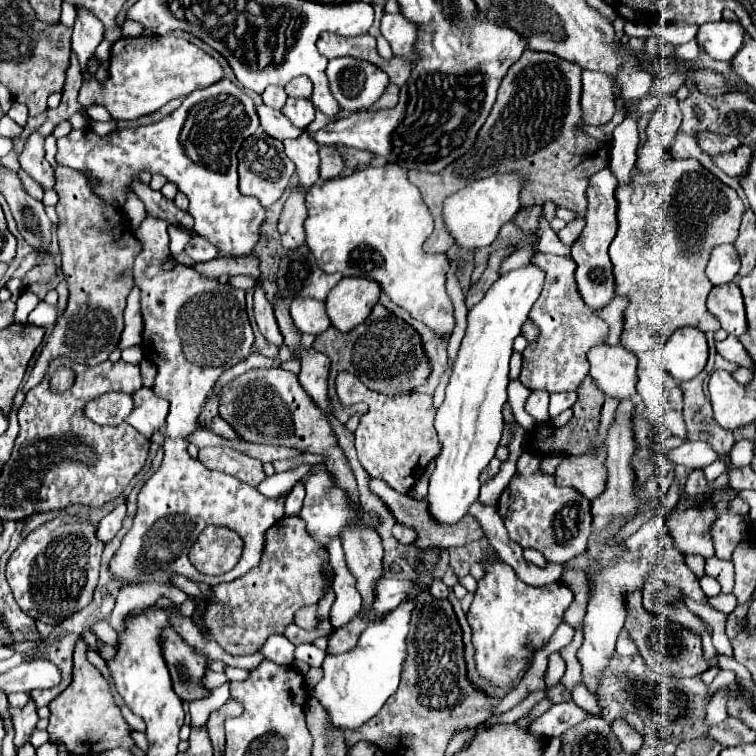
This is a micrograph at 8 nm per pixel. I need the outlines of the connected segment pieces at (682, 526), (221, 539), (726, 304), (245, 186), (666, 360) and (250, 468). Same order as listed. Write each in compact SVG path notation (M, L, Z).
M688 508L682 512L670 512L666 516L666 528L674 546L680 554L700 554L704 558L714 556L714 546L710 538L710 526L716 514L714 508Z
M208 526L192 546L190 562L198 572L224 574L236 566L242 554L242 540L222 526Z
M736 282L714 286L708 296L708 310L718 318L728 334L740 336L744 330L748 330L744 300Z
M260 130L242 142L242 148L238 152L238 174L240 174L240 192L244 196L258 198L260 204L268 208L276 200L280 200L280 196L288 188L288 182L294 176L294 164L284 154L282 142Z
M696 328L676 330L662 348L662 366L678 382L696 378L704 370L706 360L706 336Z
M202 448L198 460L208 470L212 468L212 470L236 476L238 480L244 480L250 486L258 486L266 478L260 460L254 460L232 448Z

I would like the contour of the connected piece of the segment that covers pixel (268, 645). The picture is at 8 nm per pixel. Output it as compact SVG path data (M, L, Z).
M282 634L280 636L270 636L264 646L260 648L260 652L274 660L274 662L280 662L284 666L290 666L294 662L294 650L295 646L292 642L288 642L288 638L284 638Z

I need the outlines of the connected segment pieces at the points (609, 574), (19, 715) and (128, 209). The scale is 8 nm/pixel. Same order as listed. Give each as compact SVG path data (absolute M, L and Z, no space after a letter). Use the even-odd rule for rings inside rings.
M606 542L594 544L590 546L588 554L576 556L570 560L570 568L584 568L590 560L600 560L602 562L602 570L594 576L594 598L598 598L598 602L588 602L588 612L584 618L584 644L580 646L580 650L576 652L578 662L582 664L582 682L584 686L590 690L592 696L596 696L596 682L600 680L600 674L604 674L604 666L608 666L608 658L612 658L614 654L614 644L616 638L624 626L624 618L626 618L626 610L624 610L624 594L628 590L636 590L642 588L644 584L644 576L650 574L656 566L656 558L648 556L648 554L636 554L636 552L622 552L622 546L606 546ZM622 556L616 566L610 566L610 562Z
M30 698L28 704L22 706L22 708L8 706L8 712L12 716L12 726L14 726L14 744L16 744L16 748L20 748L30 738L30 732L38 722L36 704Z
M128 190L128 192L126 192L124 212L126 212L126 214L128 214L128 218L130 218L132 228L136 228L136 226L144 220L144 216L146 216L146 212L144 212L144 204L140 202L140 198L138 198L132 190Z

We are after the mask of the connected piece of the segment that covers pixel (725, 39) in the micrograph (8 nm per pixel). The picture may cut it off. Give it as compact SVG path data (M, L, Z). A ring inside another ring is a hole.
M726 20L702 24L698 28L696 42L710 58L730 60L744 44L744 28L740 26L740 22L726 22Z

